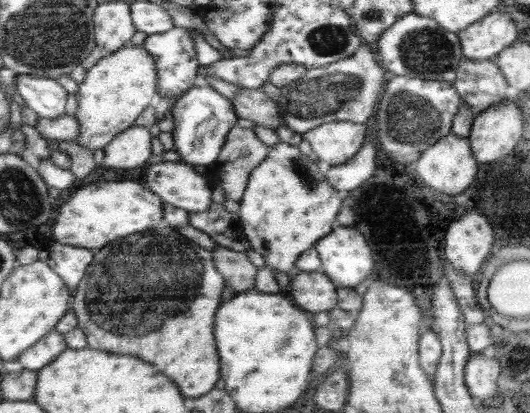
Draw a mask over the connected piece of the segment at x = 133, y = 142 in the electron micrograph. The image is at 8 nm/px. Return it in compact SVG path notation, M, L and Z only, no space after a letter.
M134 123L106 145L101 165L113 167L114 171L143 166L153 155L152 137L148 128Z

